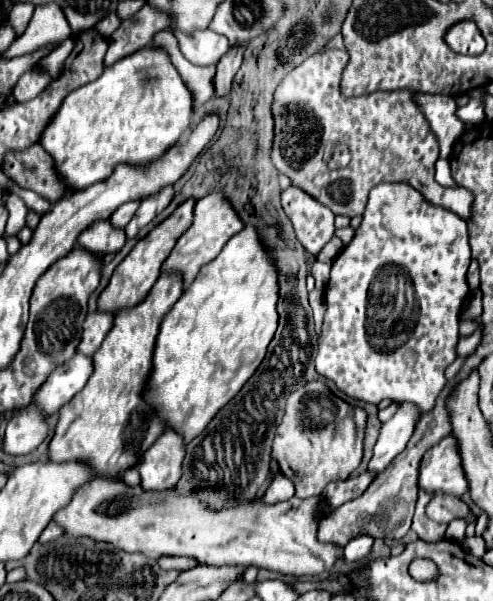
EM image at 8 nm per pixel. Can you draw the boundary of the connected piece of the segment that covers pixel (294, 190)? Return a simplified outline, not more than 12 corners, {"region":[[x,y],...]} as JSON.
{"region":[[294,186],[281,193],[295,235],[317,255],[335,231],[335,215]]}

